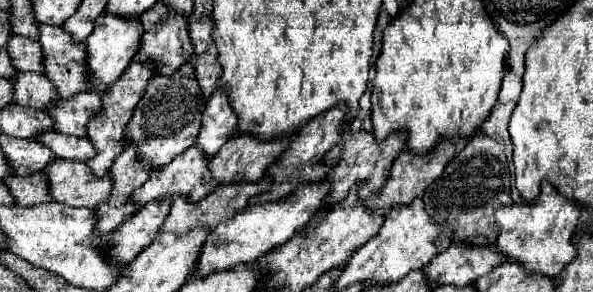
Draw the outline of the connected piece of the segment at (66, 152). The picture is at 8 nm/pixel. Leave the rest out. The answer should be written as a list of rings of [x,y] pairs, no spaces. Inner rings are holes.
[[[43,133],[37,137],[39,143],[47,145],[59,159],[71,159],[71,161],[89,161],[95,157],[95,147],[87,137],[75,137],[75,135],[63,135],[63,133]]]

